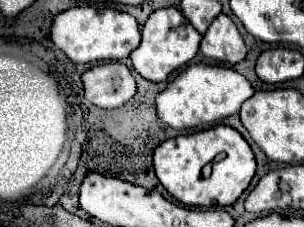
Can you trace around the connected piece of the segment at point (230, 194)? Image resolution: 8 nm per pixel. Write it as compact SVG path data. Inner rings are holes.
M215 125L201 133L179 135L175 139L163 141L153 155L155 173L161 185L183 205L195 207L211 207L211 205L233 205L239 195L249 187L255 175L255 157L249 143L241 137L241 133L227 125ZM225 153L225 159L213 163L213 173L209 179L201 177L203 165L211 163L215 155Z

